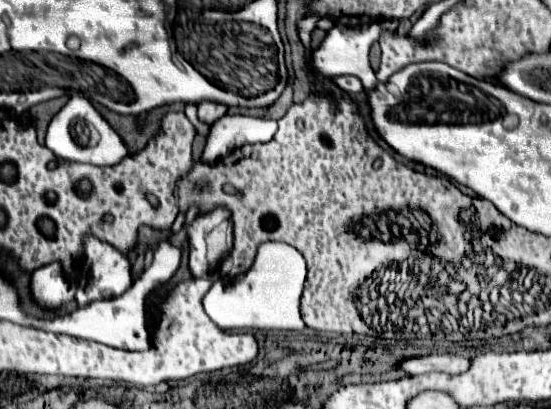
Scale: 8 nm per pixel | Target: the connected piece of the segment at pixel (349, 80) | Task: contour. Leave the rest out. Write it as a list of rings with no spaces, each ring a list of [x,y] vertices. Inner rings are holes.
[[[338,75],[338,77],[334,77],[334,83],[346,93],[360,93],[362,91],[362,83],[358,81],[358,77],[352,77],[352,75]]]

